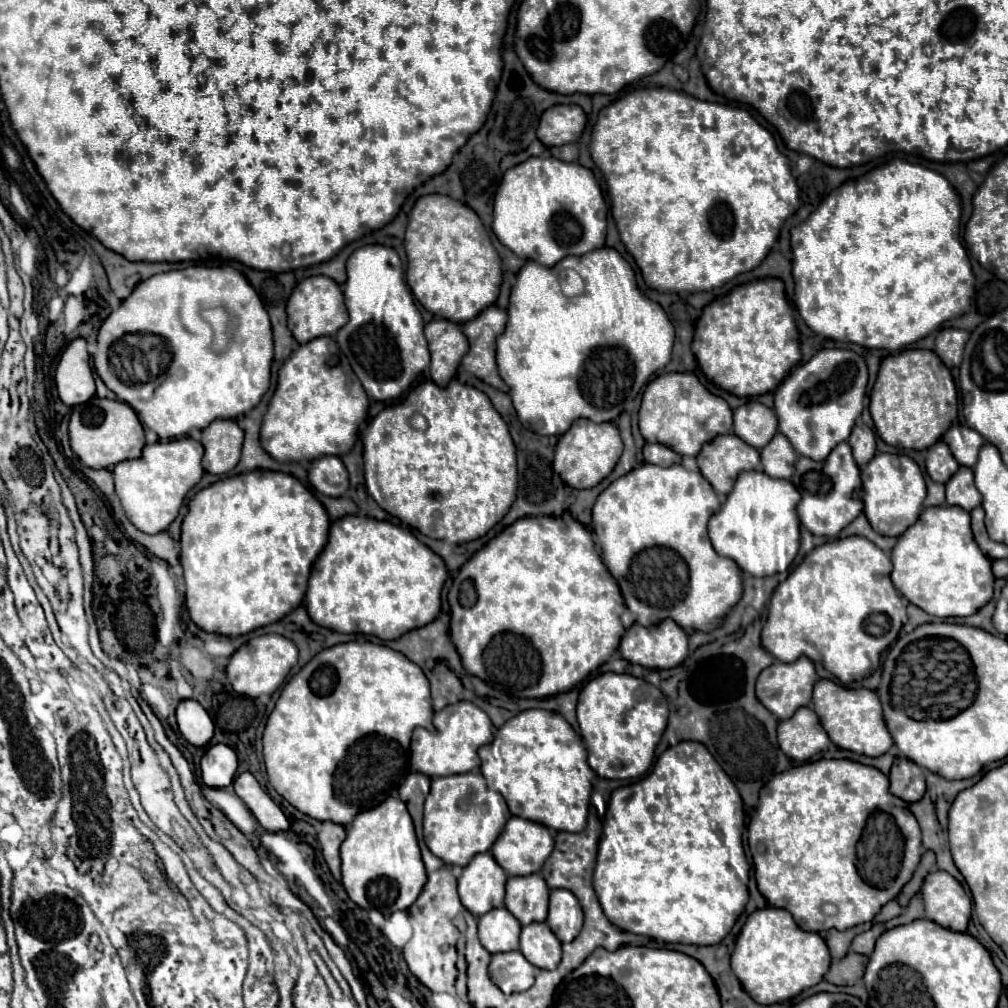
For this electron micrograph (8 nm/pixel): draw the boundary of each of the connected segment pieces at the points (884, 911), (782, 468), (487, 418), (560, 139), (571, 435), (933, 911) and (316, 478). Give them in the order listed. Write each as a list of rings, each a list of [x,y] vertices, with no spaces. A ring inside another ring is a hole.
[[[891,900],[891,902],[887,902],[887,904],[881,908],[881,912],[877,914],[877,922],[887,922],[887,920],[899,916],[899,914],[901,914],[901,906],[899,906],[895,900]]]
[[[775,434],[773,440],[761,450],[761,466],[773,478],[791,478],[795,460],[797,454],[783,434]]]
[[[453,378],[445,388],[437,386],[433,380],[425,380],[415,386],[401,402],[391,404],[385,410],[381,410],[363,430],[363,468],[365,468],[367,492],[385,512],[399,518],[403,524],[421,532],[423,536],[449,540],[449,542],[457,542],[457,544],[469,542],[469,540],[475,540],[475,538],[481,538],[483,534],[487,534],[507,514],[507,510],[511,508],[511,504],[515,500],[515,490],[517,490],[517,456],[515,456],[515,444],[511,440],[507,424],[503,422],[499,412],[495,412],[491,400],[481,390],[461,384],[457,378]]]
[[[555,104],[541,114],[537,138],[545,146],[563,146],[577,142],[585,128],[585,112],[577,104]]]
[[[579,418],[559,438],[559,442],[555,446],[553,470],[563,478],[563,482],[567,482],[573,488],[593,488],[605,476],[611,474],[621,452],[623,452],[623,442],[621,442],[621,436],[619,436],[619,430],[615,424],[611,424],[611,422],[595,424],[587,418]]]
[[[931,872],[921,886],[921,894],[929,920],[955,932],[967,930],[971,916],[971,898],[949,872]]]
[[[321,456],[307,466],[309,486],[325,496],[343,496],[349,488],[347,470],[339,456]]]

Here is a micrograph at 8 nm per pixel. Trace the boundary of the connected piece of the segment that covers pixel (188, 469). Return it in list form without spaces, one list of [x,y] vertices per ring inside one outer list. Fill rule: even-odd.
[[[179,438],[169,442],[147,444],[143,454],[133,460],[123,460],[113,468],[115,492],[121,500],[121,506],[131,520],[131,524],[145,532],[157,534],[167,530],[167,526],[179,514],[179,508],[187,496],[187,492],[201,480],[203,476],[203,446],[193,438]]]

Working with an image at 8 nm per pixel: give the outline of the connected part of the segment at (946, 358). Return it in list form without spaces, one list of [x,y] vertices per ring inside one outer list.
[[[943,328],[937,334],[935,340],[935,354],[943,360],[945,366],[953,368],[961,364],[963,358],[963,346],[969,338],[967,330],[957,330],[957,328]]]

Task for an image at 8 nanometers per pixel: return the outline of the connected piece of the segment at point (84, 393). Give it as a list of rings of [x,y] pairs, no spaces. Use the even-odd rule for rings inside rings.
[[[75,338],[61,354],[55,370],[55,384],[63,404],[77,406],[95,396],[95,380],[89,366],[87,342]]]

